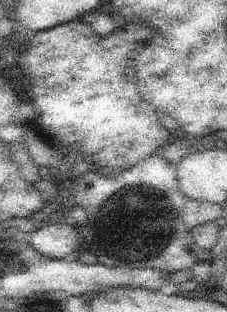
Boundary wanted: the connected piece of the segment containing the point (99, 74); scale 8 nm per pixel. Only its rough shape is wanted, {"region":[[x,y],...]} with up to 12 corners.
{"region":[[80,18],[20,62],[41,132],[70,167],[116,176],[172,141],[138,94],[154,30]]}

